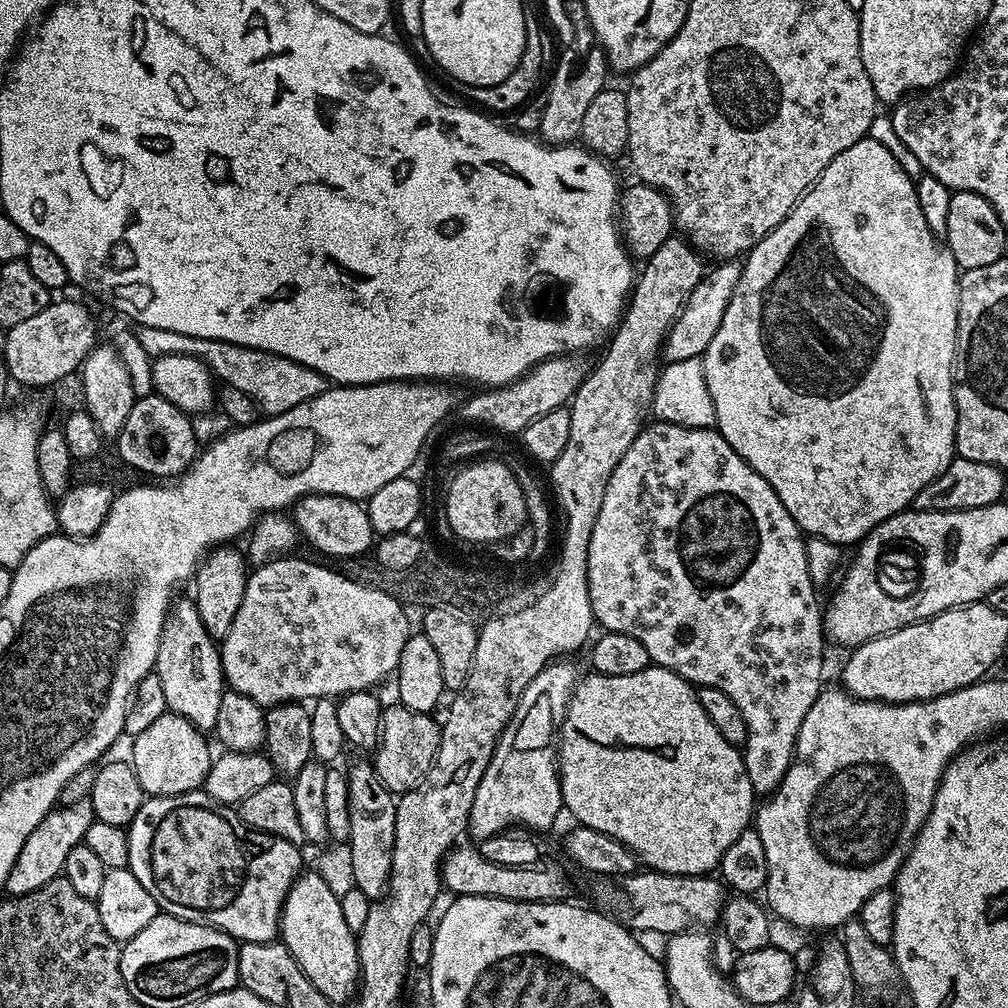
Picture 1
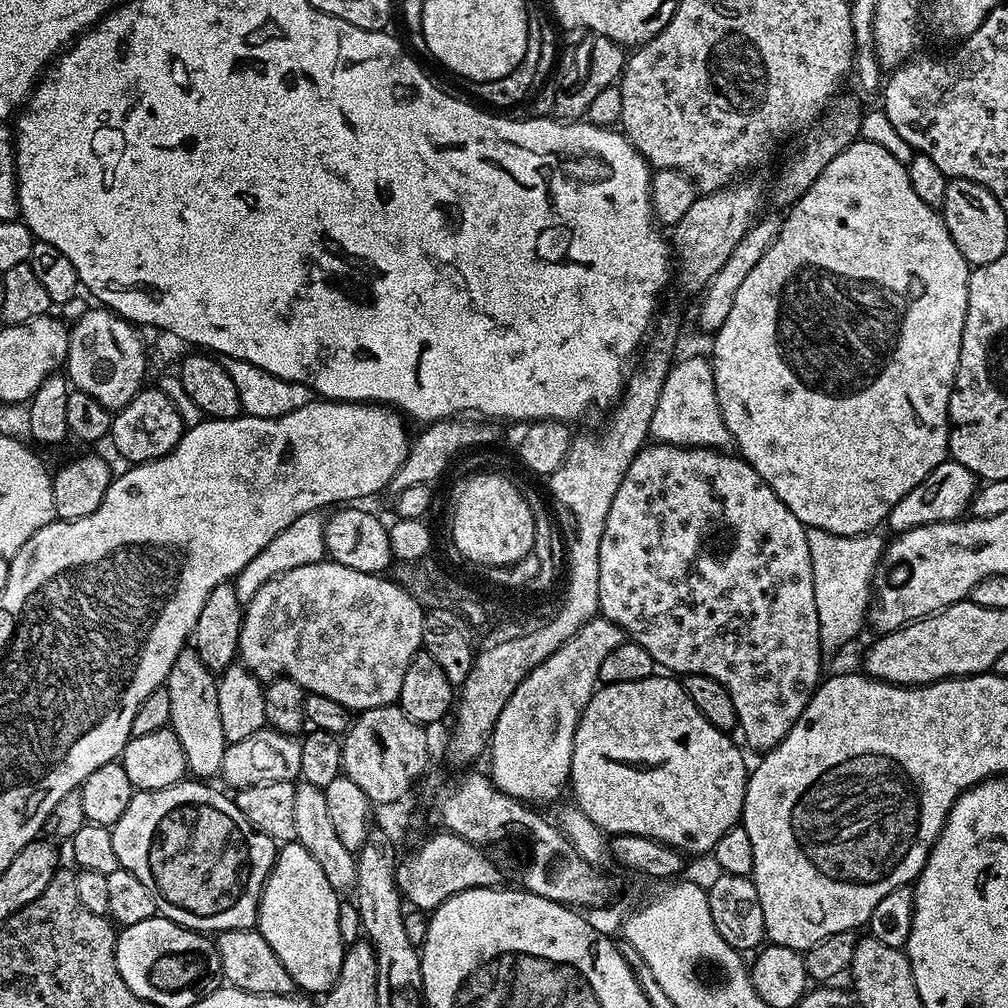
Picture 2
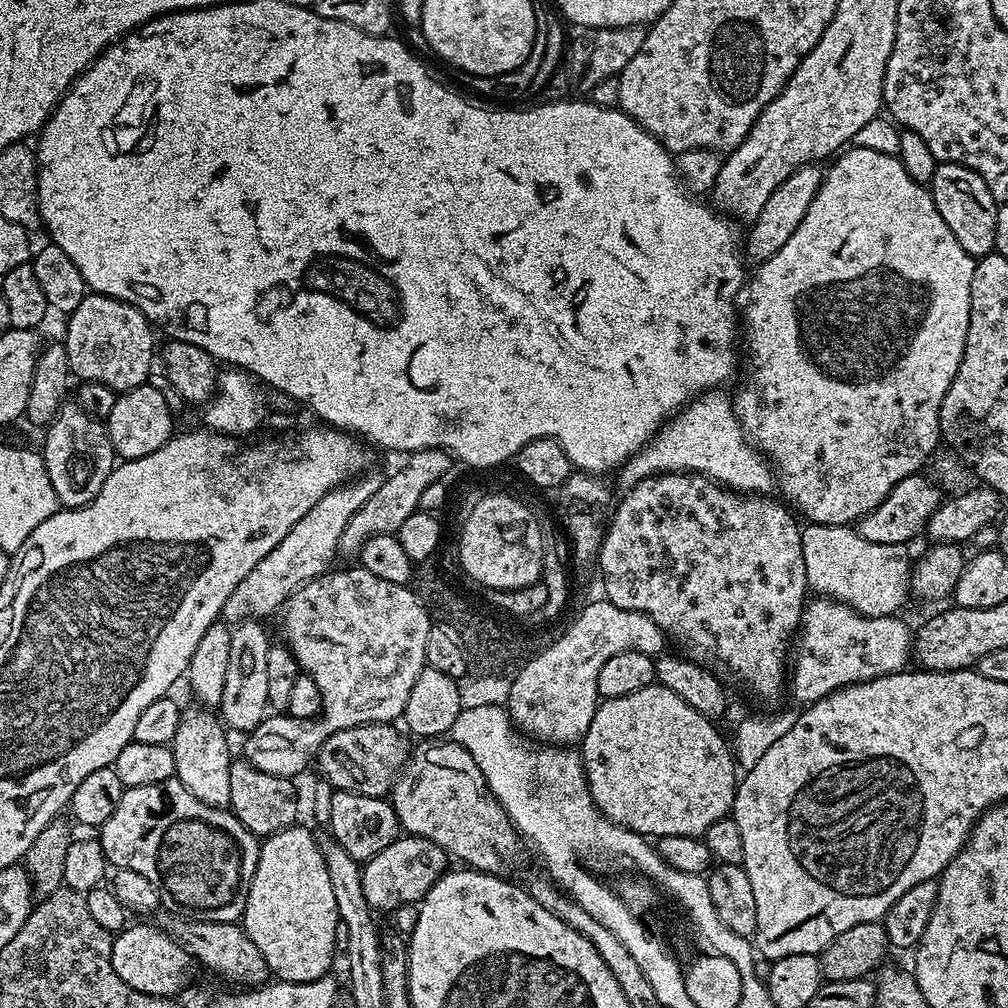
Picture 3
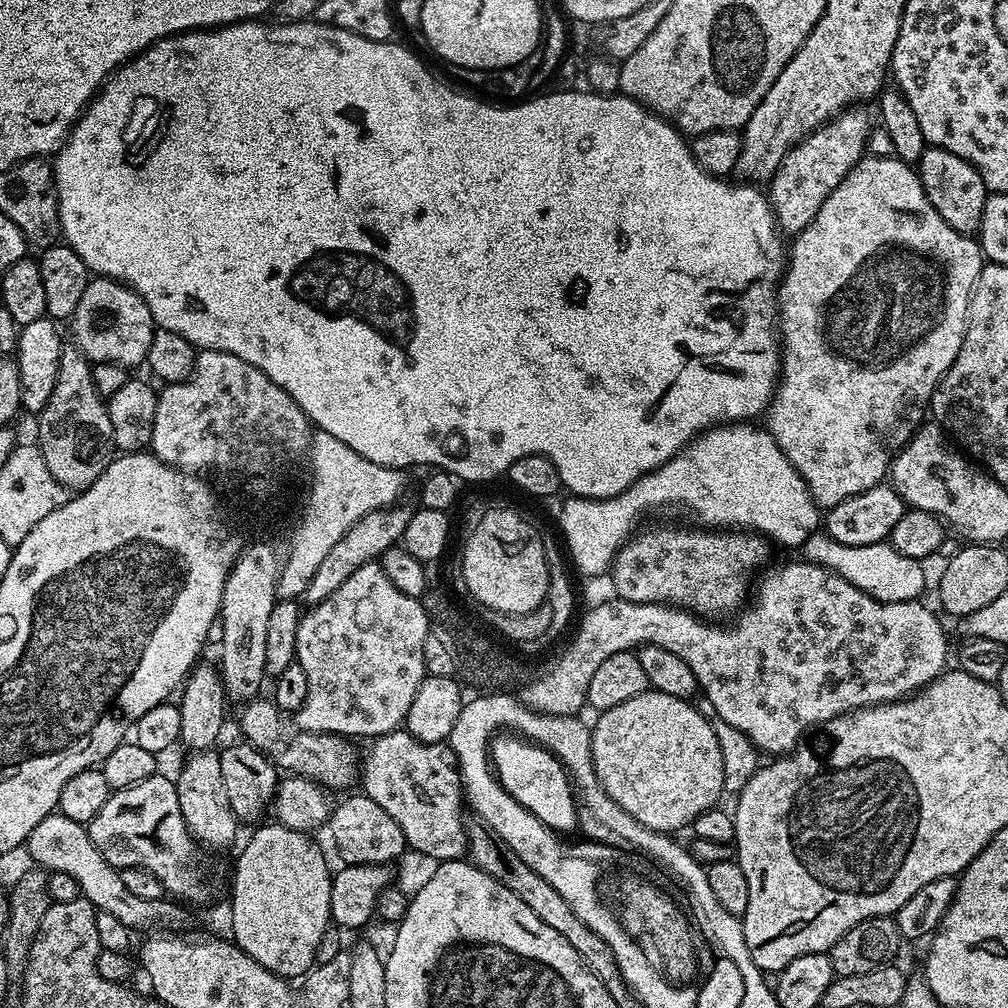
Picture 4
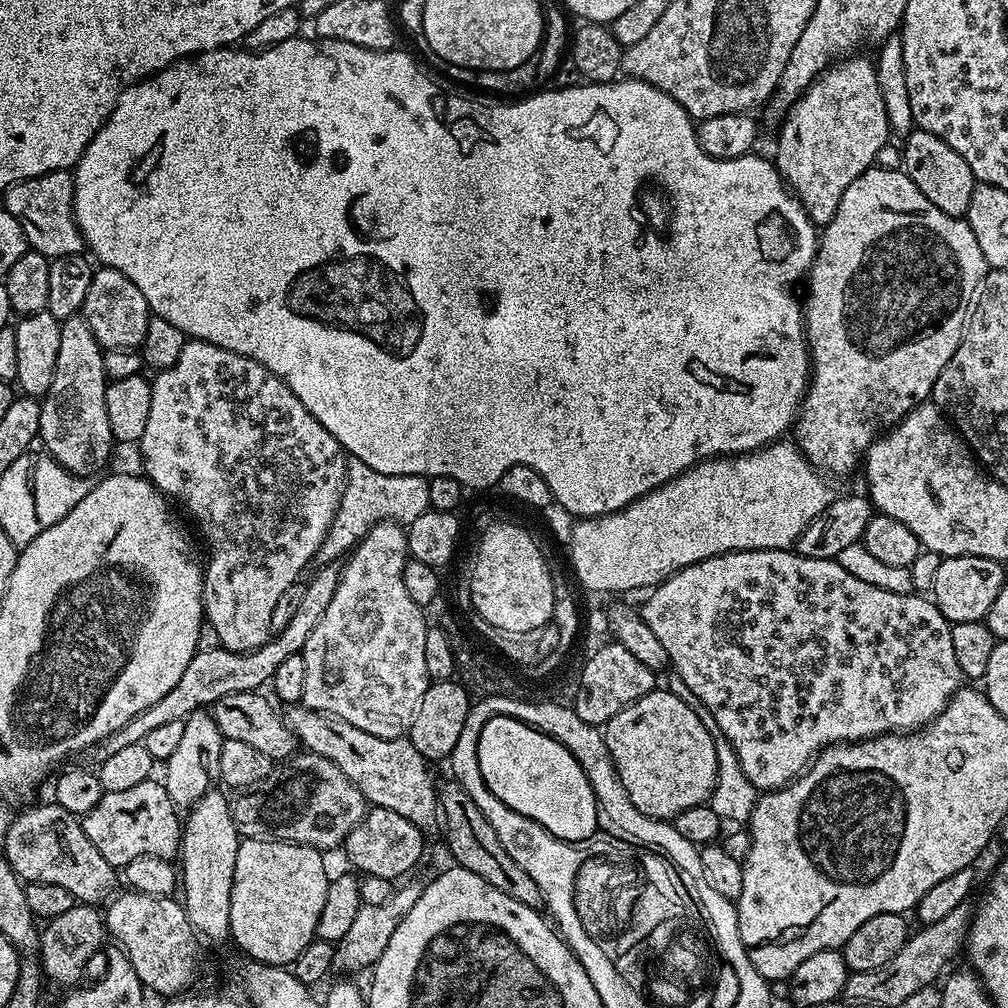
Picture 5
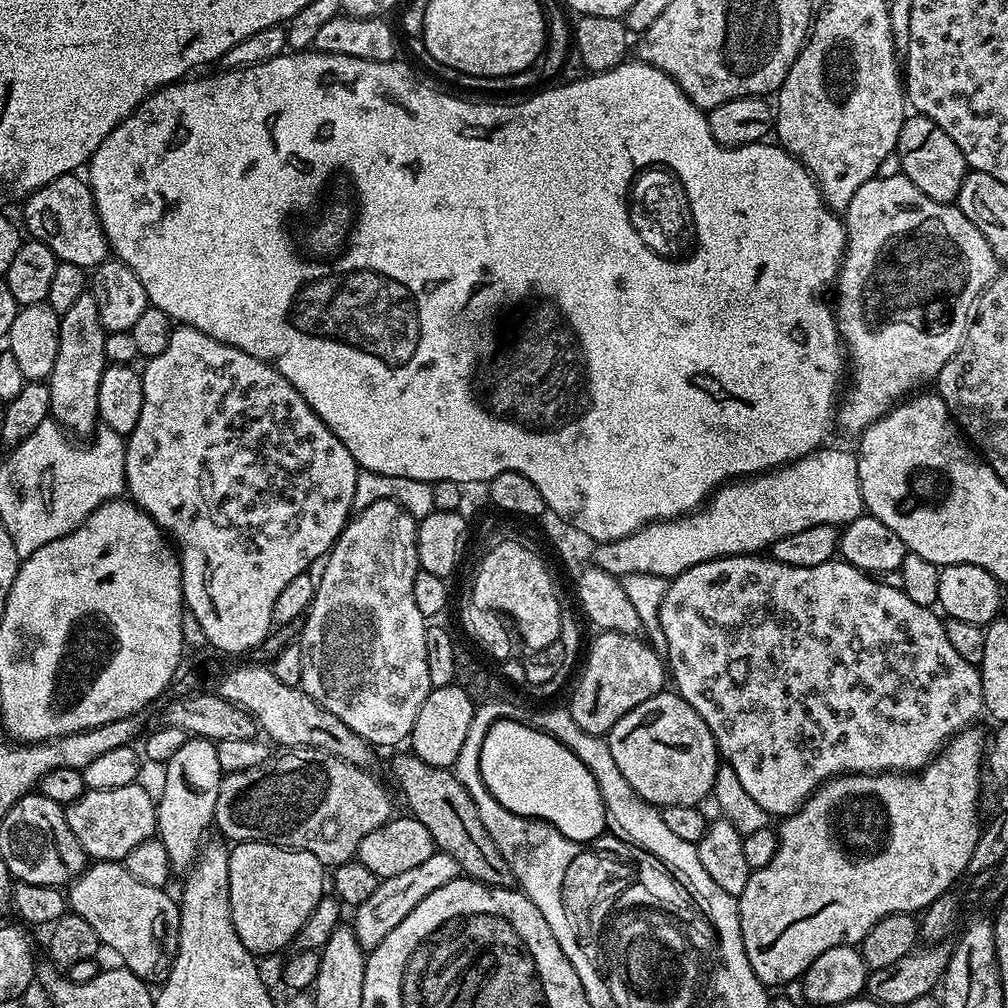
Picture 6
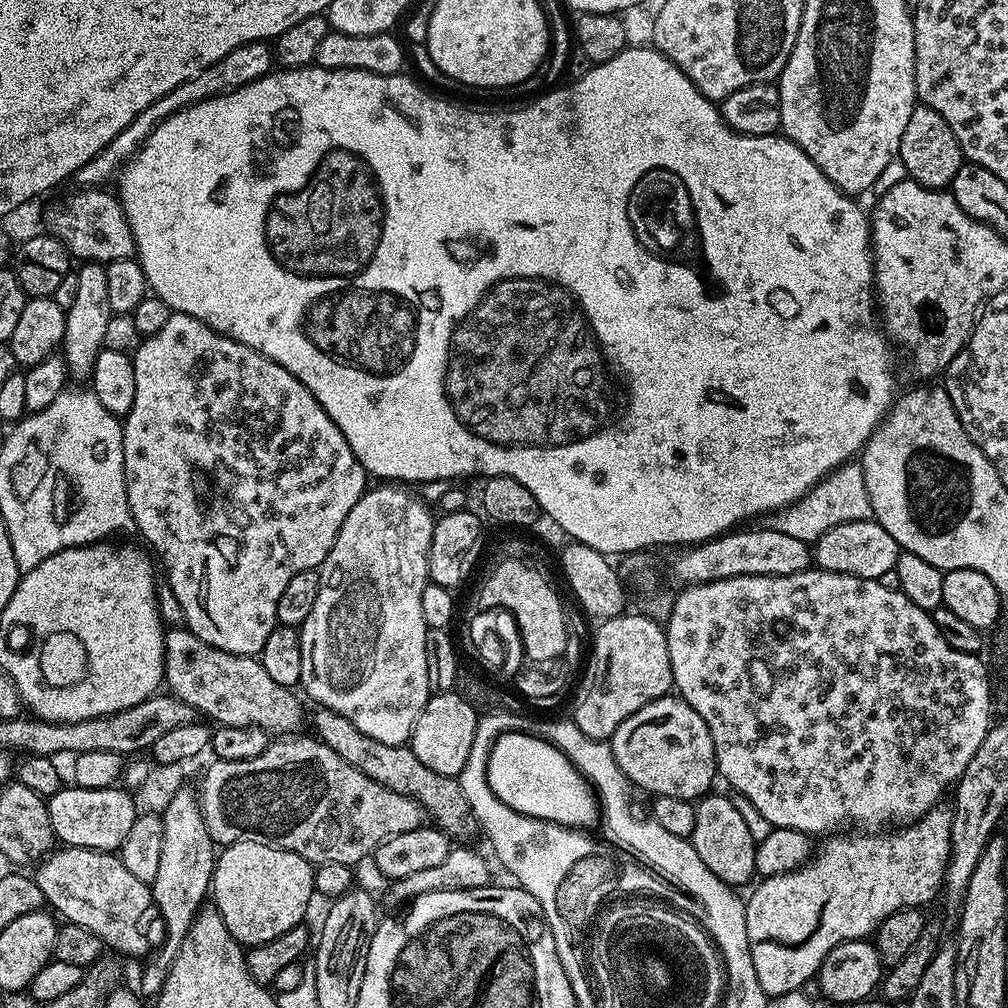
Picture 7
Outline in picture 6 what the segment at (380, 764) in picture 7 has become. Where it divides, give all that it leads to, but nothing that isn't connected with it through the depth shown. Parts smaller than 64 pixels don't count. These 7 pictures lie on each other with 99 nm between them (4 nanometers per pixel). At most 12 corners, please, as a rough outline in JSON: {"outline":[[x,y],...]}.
{"outline":[[405,750],[407,811],[465,877],[517,887],[453,769]]}

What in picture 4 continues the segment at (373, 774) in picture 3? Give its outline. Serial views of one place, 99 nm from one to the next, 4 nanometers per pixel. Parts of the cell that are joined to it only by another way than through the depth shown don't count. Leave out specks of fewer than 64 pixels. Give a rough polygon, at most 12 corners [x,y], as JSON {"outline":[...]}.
{"outline":[[271,699],[241,707],[241,737],[328,790],[359,781],[351,739],[299,731]]}

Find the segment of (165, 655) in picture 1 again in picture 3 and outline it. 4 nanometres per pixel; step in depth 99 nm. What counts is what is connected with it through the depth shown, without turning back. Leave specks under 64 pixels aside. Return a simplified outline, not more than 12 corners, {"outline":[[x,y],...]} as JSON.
{"outline":[[185,707],[170,745],[194,798],[230,798],[229,733],[209,709]]}

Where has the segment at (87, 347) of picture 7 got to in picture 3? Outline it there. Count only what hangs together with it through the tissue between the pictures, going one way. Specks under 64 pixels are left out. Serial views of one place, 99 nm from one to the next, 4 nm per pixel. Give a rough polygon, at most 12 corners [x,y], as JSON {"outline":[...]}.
{"outline":[[66,402],[42,455],[64,508],[86,506],[118,463],[103,420]]}

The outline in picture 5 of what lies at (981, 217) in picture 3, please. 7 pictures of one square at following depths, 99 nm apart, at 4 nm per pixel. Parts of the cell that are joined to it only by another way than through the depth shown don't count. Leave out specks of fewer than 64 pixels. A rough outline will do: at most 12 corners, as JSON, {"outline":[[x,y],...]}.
{"outline":[[913,130],[902,170],[942,210],[963,217],[977,186],[958,150]]}

